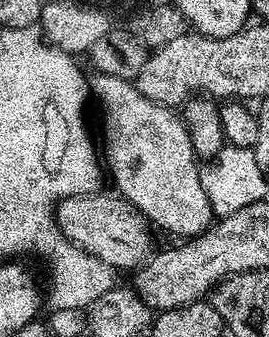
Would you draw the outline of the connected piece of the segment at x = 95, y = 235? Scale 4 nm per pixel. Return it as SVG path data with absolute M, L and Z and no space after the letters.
M96 191L85 197L65 197L55 206L55 221L59 229L75 245L87 253L109 263L117 271L140 268L152 256L152 226L137 207L127 202L126 197L114 192Z

